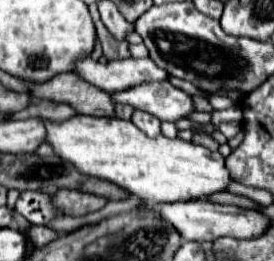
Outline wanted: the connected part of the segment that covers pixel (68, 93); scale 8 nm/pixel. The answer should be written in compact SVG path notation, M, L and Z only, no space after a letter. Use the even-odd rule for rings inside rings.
M59 73L47 83L27 85L31 87L31 95L69 103L77 109L77 113L93 117L115 117L115 103L111 103L111 95L103 89L89 87L75 73Z

